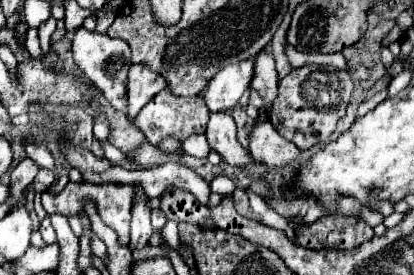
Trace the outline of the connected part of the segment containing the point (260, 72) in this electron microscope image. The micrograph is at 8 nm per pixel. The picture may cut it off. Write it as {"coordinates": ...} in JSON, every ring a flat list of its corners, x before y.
{"coordinates":[[262,49,254,57,254,81,250,81,250,87,256,89,266,99,266,107,260,111,260,115,266,117,270,111,270,103,278,93,278,75,274,69,274,57,268,49]]}

